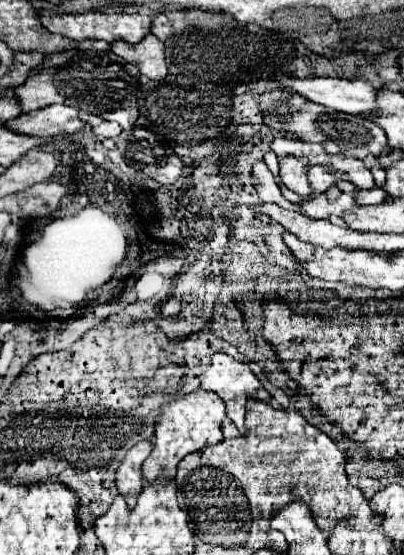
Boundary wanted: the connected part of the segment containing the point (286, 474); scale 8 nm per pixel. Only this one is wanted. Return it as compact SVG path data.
M249 401L245 425L249 433L247 437L241 437L233 425L223 425L225 439L219 445L187 455L177 467L177 501L179 507L187 513L189 527L193 531L203 531L207 521L237 521L239 527L247 529L249 537L249 525L253 519L269 521L273 517L273 507L277 513L279 509L297 499L303 499L309 505L313 519L317 521L317 527L327 535L331 535L331 529L335 529L339 521L349 521L349 525L359 531L369 531L381 525L383 519L371 511L369 501L363 497L361 489L349 485L345 475L345 455L323 431L309 425L301 413L279 411L267 403Z

